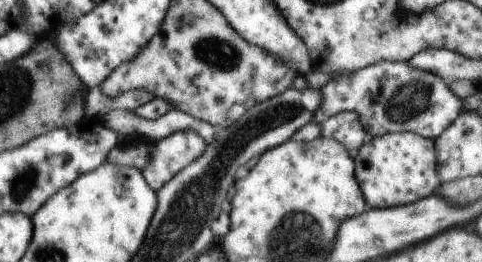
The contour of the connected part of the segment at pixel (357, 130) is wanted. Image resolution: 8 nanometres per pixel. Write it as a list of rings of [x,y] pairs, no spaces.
[[[343,111],[318,123],[320,136],[335,139],[344,145],[354,160],[358,150],[370,140],[369,133],[360,125],[358,113]]]

